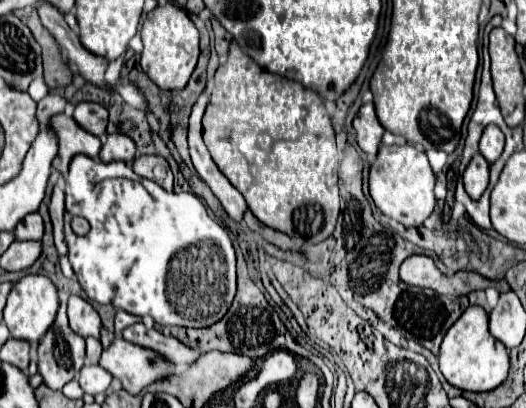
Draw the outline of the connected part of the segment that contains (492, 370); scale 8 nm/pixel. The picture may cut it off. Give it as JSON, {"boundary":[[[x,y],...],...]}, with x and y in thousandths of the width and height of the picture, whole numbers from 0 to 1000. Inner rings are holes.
{"boundary":[[[913,750],[886,755],[867,794],[848,814],[833,863],[833,887],[844,926],[875,956],[928,961],[947,951],[947,941],[966,922],[966,858],[928,814],[928,770]]]}

